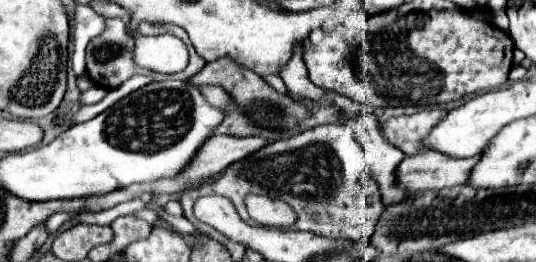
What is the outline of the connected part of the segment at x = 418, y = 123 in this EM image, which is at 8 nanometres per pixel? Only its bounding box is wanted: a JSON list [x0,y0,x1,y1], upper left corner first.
[383,109,447,155]

